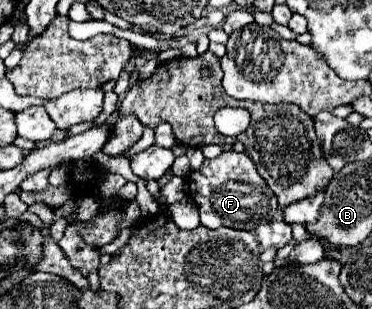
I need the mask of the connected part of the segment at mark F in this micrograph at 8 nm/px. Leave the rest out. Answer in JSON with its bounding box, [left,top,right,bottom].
[188,151,278,231]

